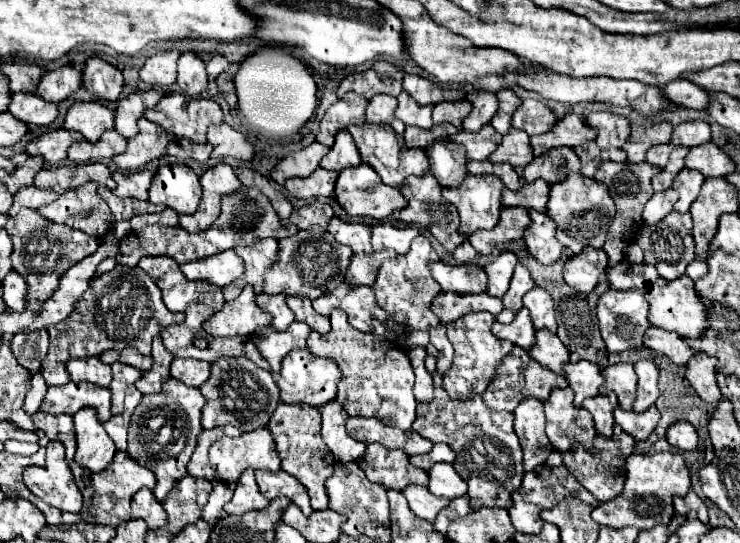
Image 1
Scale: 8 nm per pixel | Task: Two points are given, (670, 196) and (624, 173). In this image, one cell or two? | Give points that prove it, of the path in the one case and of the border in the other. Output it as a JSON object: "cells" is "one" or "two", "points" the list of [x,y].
{"cells":"two","points":[[643,225],[642,216],[645,205],[648,203],[648,200],[650,200],[650,198],[655,194],[655,192]]}

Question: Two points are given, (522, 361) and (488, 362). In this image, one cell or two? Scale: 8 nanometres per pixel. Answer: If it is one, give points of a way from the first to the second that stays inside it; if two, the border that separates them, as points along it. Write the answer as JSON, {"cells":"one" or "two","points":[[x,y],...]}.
{"cells":"two","points":[[483,395],[490,387],[490,384],[493,383],[502,360],[515,347]]}

